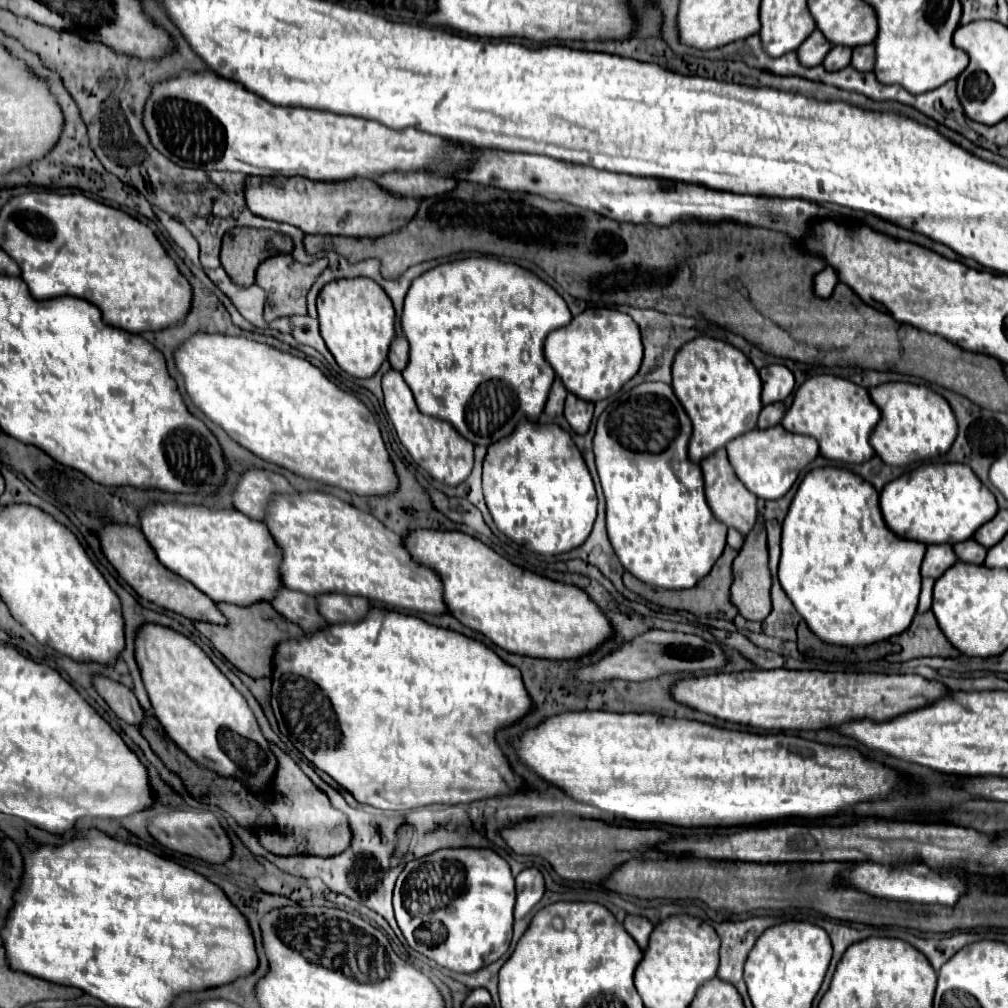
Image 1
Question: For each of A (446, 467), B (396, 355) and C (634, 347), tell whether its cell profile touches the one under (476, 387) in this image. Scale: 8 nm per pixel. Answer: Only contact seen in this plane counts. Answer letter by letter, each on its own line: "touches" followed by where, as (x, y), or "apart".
A: touches (431, 415)
B: touches (408, 352)
C: touches (544, 342)

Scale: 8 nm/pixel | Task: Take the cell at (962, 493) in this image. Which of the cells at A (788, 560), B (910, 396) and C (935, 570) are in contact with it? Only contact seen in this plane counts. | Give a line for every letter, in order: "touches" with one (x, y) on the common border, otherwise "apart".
A: touches (891, 529)
B: touches (920, 462)
C: touches (939, 543)

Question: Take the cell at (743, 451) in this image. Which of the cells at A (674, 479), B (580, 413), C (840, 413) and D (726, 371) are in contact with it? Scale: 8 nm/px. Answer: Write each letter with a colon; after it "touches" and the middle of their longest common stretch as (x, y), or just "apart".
A: apart
B: apart
C: touches (803, 435)
D: touches (740, 435)

